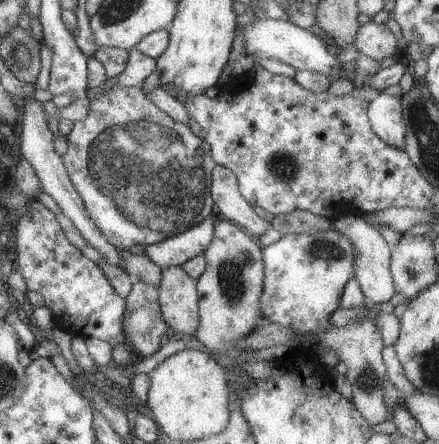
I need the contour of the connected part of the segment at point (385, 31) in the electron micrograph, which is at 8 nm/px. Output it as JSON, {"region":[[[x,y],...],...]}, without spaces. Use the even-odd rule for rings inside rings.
{"region":[[[371,20],[366,25],[360,25],[354,46],[361,55],[381,61],[396,54],[401,43],[384,23],[378,24]]]}

